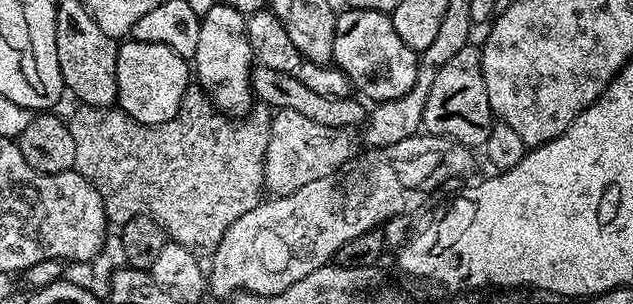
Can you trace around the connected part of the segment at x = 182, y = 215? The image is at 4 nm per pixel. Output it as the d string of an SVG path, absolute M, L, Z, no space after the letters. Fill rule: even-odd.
M197 85L186 88L176 117L160 125L136 121L129 113L114 105L78 105L75 108L68 115L70 132L76 144L73 170L83 175L96 189L96 193L100 193L104 213L111 224L121 225L132 221L132 217L137 215L150 215L165 229L173 242L198 253L213 253L220 245L224 233L228 233L232 221L240 221L248 209L256 209L256 205L263 202L271 108L255 106L245 117L223 115Z

